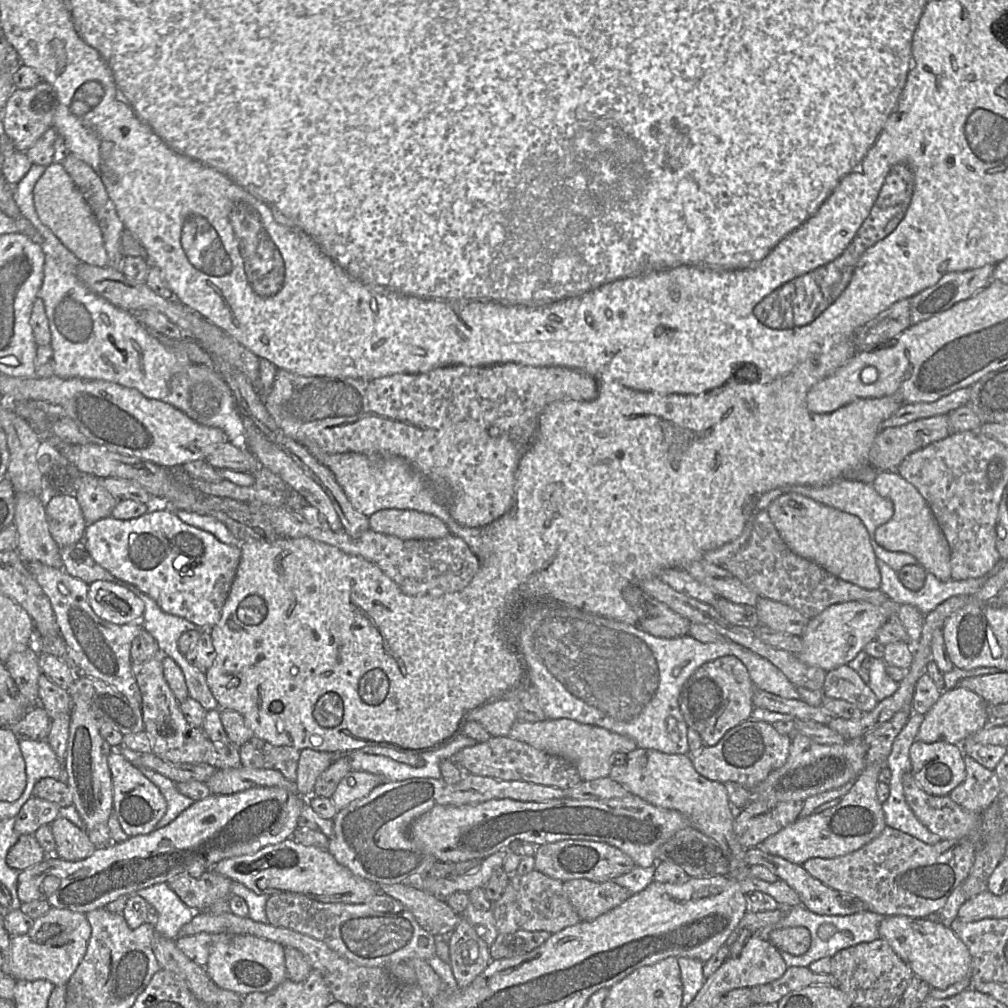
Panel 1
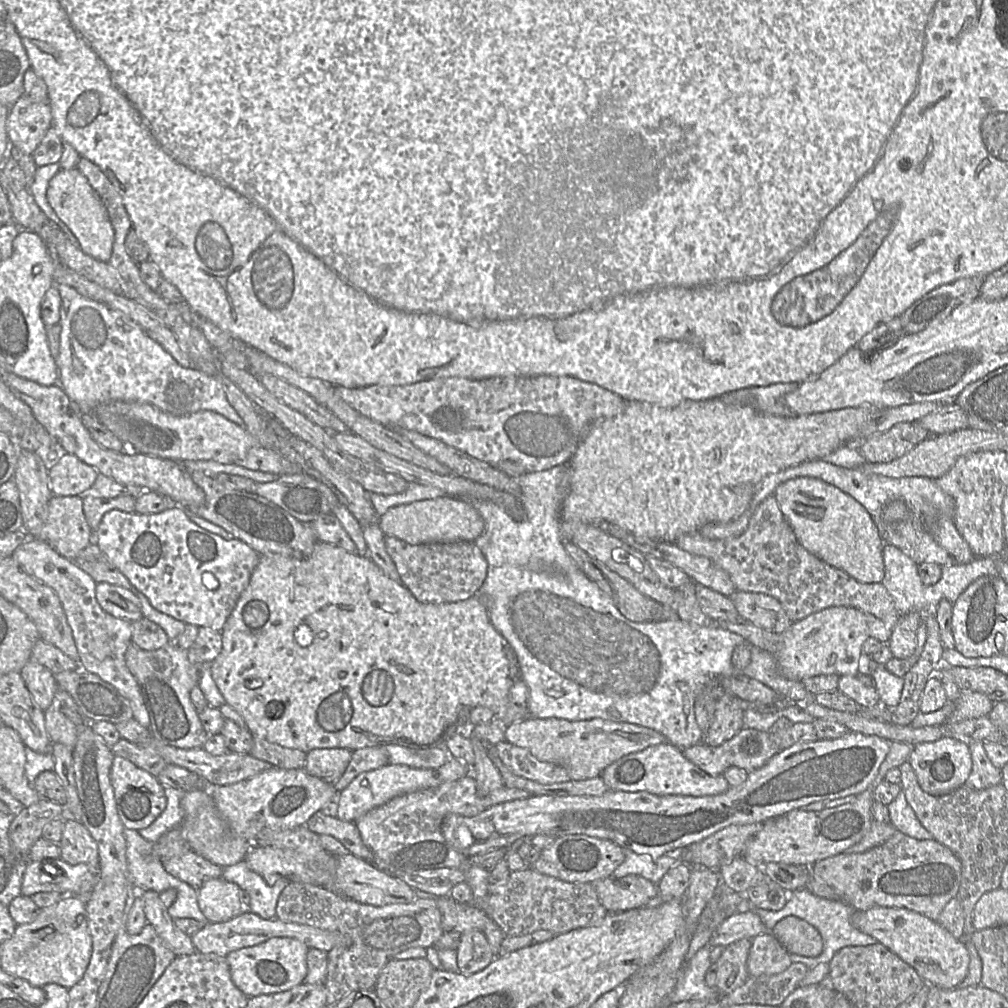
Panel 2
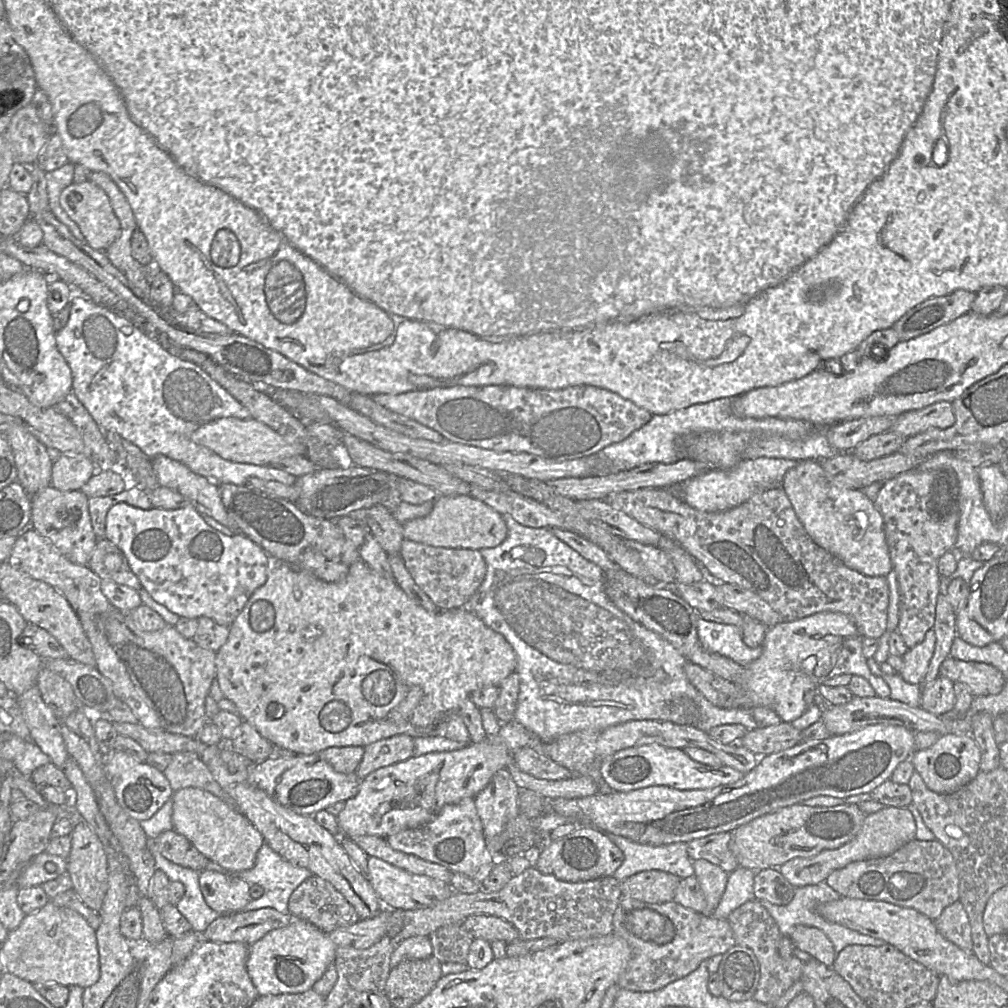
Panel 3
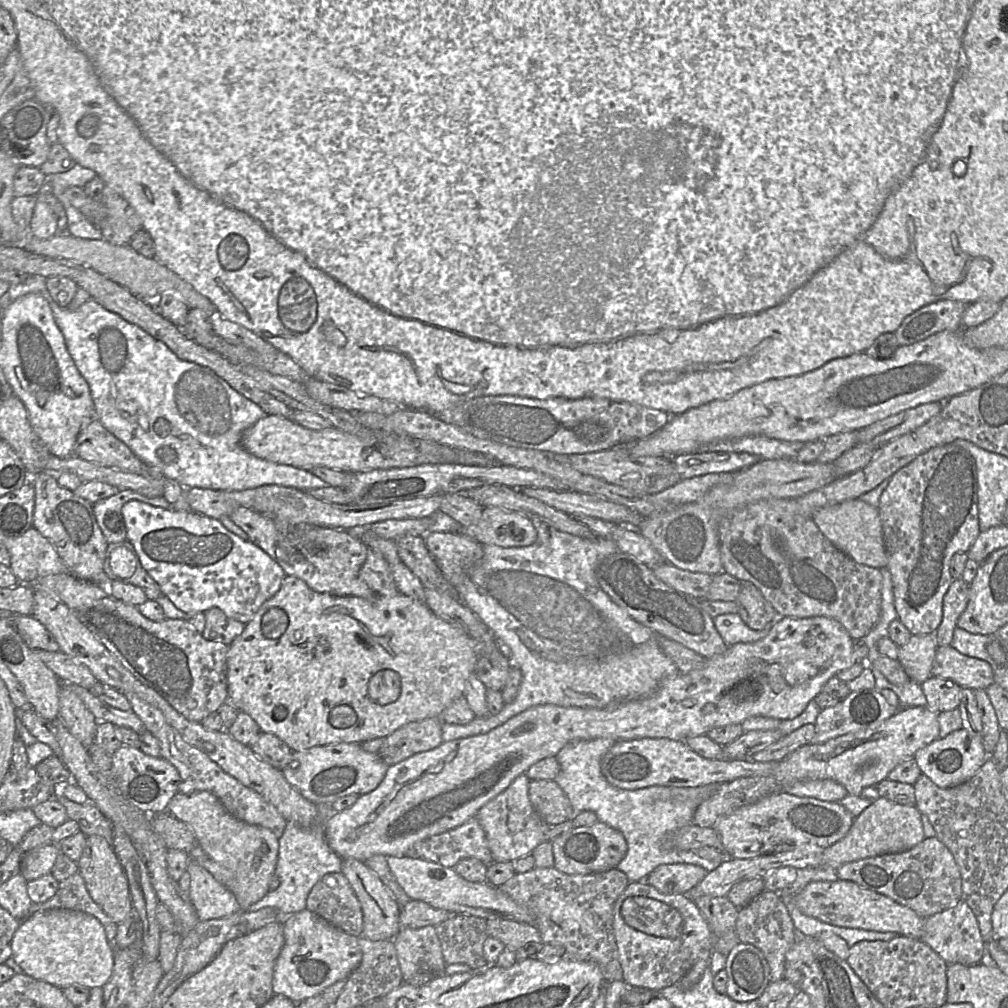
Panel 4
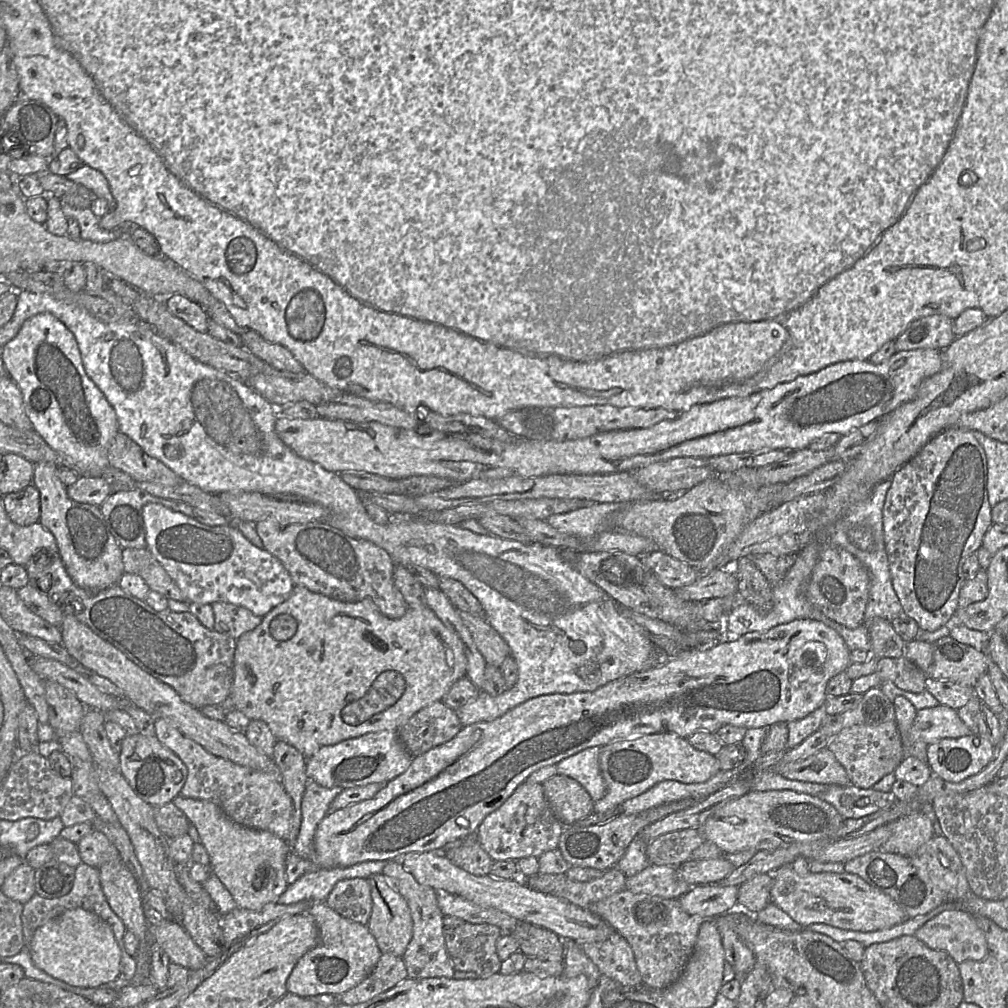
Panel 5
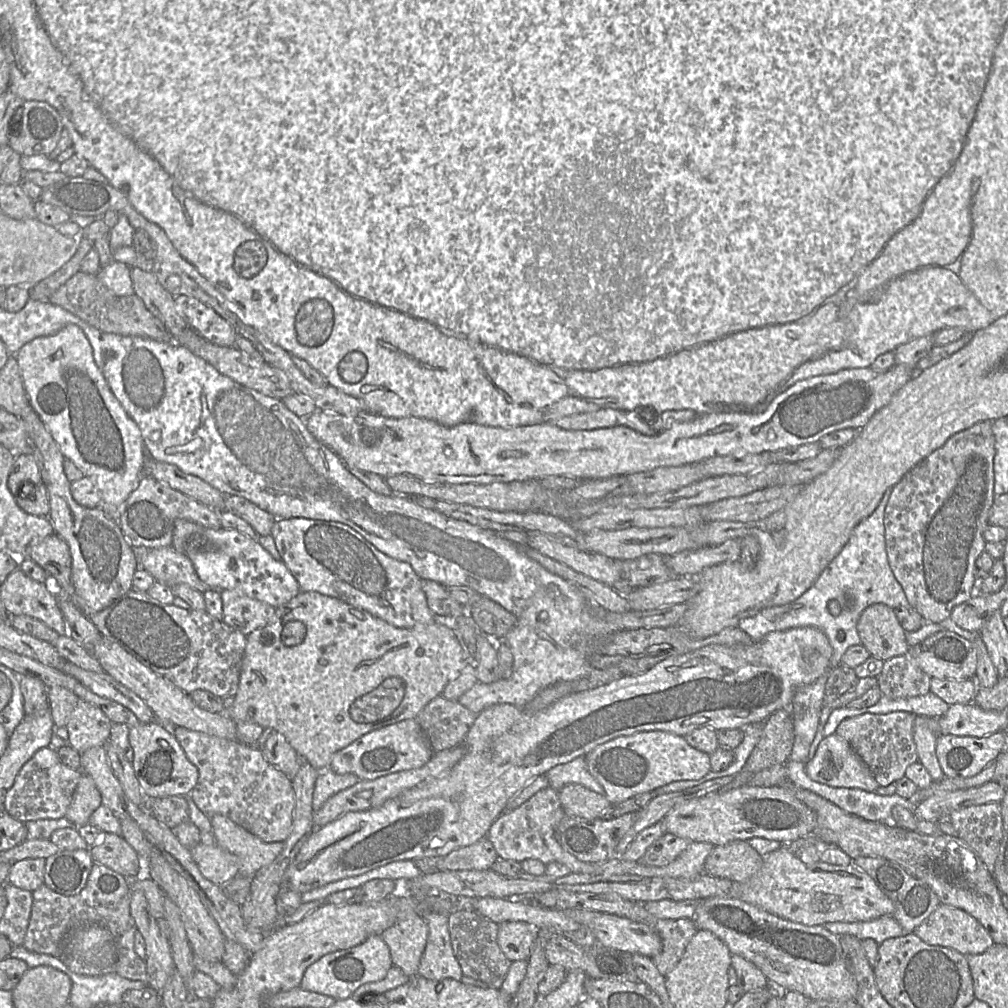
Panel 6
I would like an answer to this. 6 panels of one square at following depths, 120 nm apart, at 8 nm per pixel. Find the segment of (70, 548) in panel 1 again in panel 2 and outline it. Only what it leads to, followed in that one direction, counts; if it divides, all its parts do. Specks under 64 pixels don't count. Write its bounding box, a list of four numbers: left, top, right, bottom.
[73,535,135,589]

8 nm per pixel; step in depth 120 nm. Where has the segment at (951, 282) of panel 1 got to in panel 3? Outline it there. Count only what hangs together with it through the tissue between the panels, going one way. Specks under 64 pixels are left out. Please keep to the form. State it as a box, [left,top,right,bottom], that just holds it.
[892,290,976,341]

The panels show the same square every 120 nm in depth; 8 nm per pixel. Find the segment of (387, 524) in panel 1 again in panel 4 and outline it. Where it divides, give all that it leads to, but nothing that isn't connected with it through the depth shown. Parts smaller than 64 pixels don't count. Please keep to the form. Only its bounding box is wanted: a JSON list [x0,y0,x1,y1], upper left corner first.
[460,506,537,547]

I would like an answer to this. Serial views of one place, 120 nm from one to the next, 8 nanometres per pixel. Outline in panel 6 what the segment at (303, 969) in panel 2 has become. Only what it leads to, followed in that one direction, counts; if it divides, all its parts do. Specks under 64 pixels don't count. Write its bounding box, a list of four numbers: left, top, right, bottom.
[299,935,392,1000]

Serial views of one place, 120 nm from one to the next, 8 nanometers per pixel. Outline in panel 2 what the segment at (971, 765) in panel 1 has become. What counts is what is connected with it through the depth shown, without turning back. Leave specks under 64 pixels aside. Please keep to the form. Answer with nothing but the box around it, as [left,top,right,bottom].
[963,742,1001,790]

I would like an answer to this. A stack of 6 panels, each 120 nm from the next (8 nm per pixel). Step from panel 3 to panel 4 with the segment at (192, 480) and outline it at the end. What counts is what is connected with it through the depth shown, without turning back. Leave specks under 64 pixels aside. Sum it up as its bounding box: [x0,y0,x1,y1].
[229,507,377,599]

